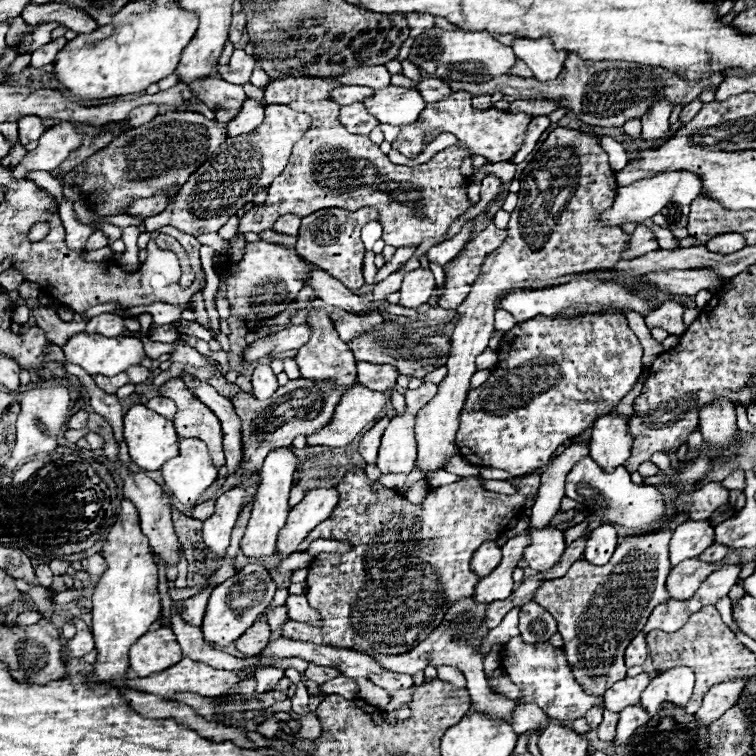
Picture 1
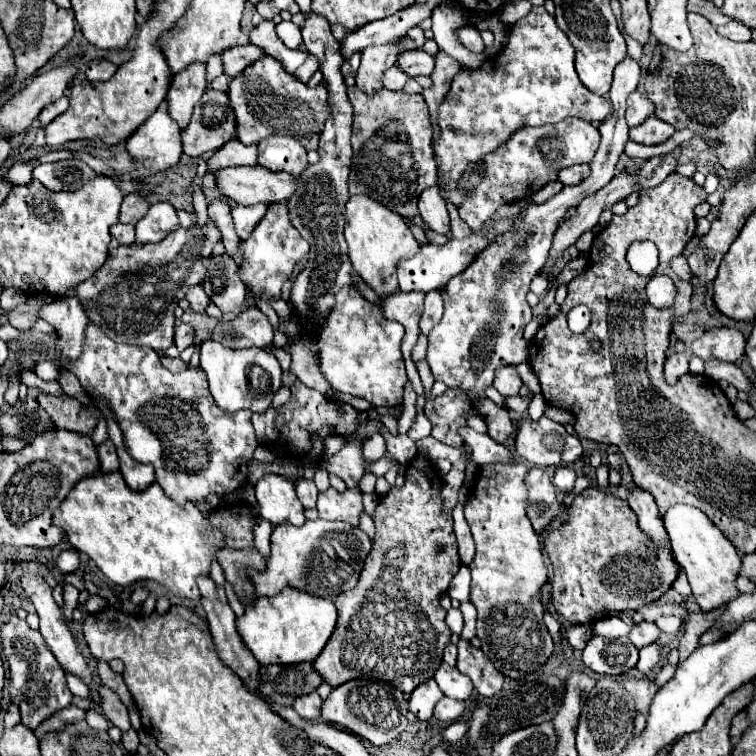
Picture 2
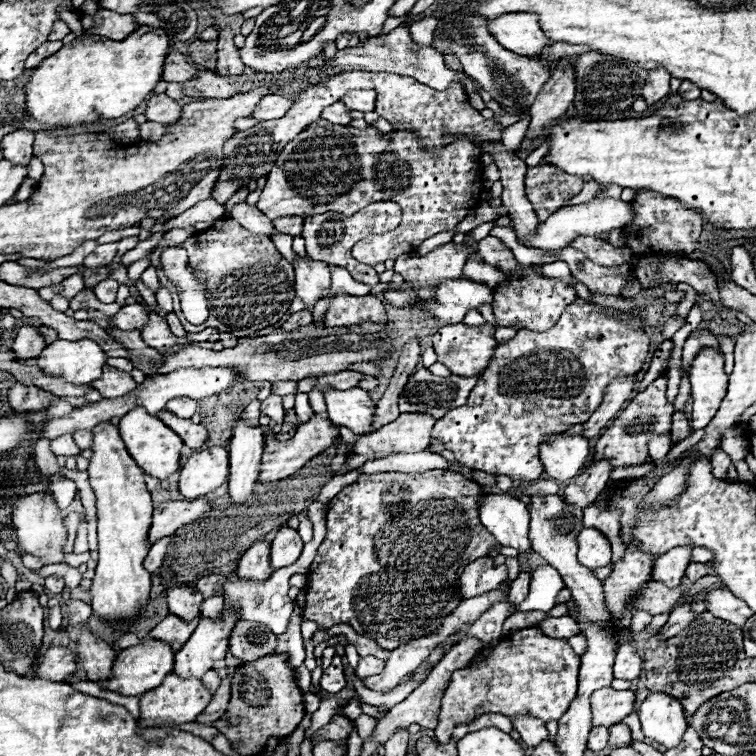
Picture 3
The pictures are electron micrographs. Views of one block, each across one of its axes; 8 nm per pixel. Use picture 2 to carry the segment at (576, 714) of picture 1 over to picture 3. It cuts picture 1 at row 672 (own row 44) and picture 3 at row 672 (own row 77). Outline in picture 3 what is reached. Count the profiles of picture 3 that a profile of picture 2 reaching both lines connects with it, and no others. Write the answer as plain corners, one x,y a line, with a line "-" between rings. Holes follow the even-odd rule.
536,626
508,634
496,648
482,650
468,668
454,672
442,698
440,718
434,730
436,740
448,742
458,724
468,724
488,712
504,716
516,716
520,712
540,720
560,720
576,698
578,666
580,656
564,638
544,636
-
478,706
482,706
480,714
476,714

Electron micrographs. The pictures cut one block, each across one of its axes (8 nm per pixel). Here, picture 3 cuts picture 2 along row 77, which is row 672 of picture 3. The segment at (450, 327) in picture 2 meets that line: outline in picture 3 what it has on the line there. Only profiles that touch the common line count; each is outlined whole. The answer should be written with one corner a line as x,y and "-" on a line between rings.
636,636
630,638
630,642
622,644
616,652
616,664
614,664
614,678
620,680
636,680
642,670
642,656
638,654

